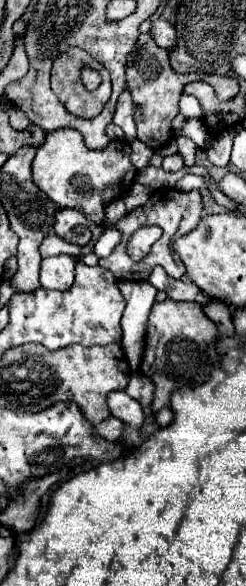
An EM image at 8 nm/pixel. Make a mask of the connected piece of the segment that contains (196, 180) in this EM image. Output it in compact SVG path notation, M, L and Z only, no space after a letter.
M184 174L184 178L178 180L178 190L202 190L204 180L196 174Z

